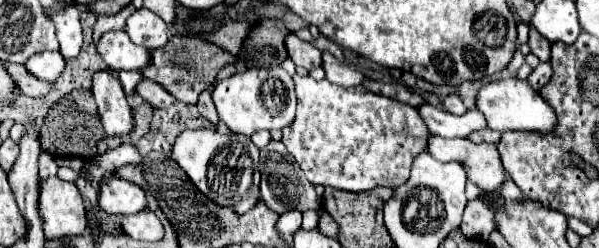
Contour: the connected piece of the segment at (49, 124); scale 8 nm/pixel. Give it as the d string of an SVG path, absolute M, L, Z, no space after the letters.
M73 90L63 96L45 116L45 124L41 128L41 144L53 158L69 158L79 156L81 160L91 158L97 154L97 142L103 138L103 124L101 116L93 104L91 90Z

